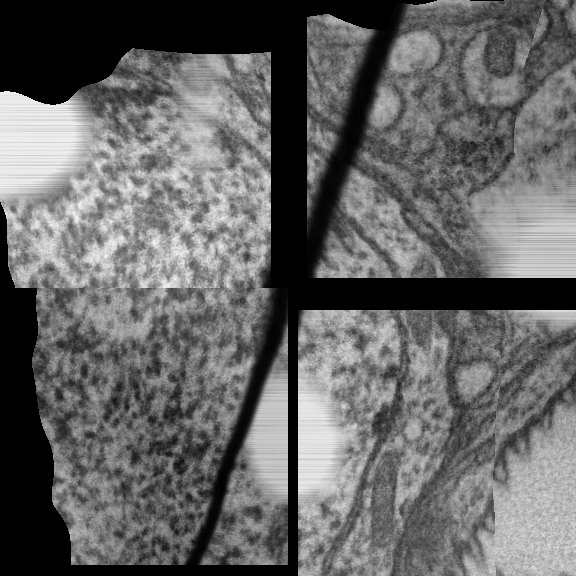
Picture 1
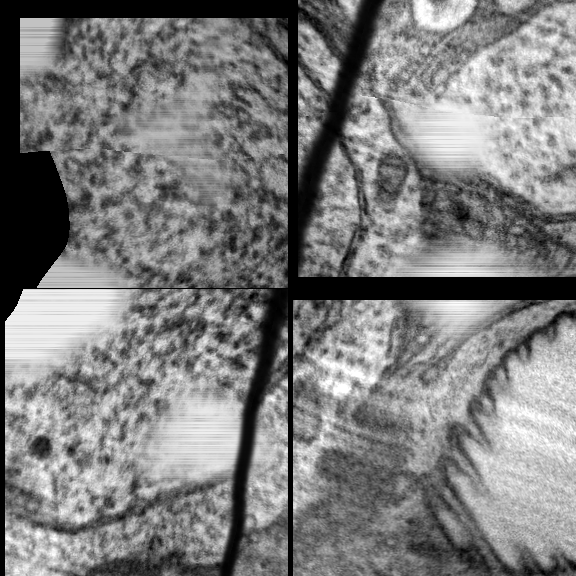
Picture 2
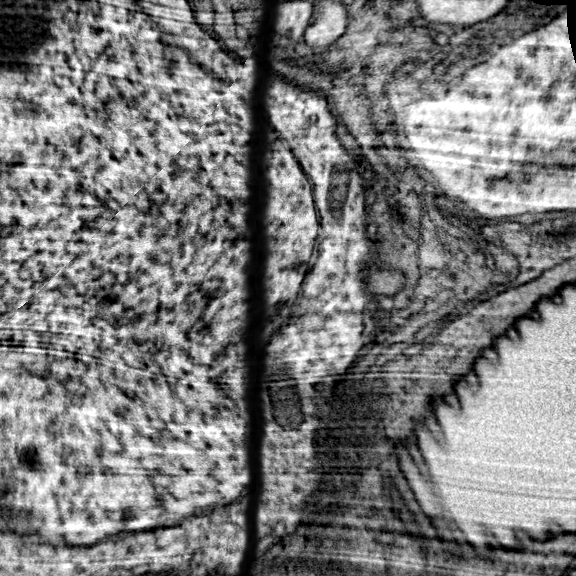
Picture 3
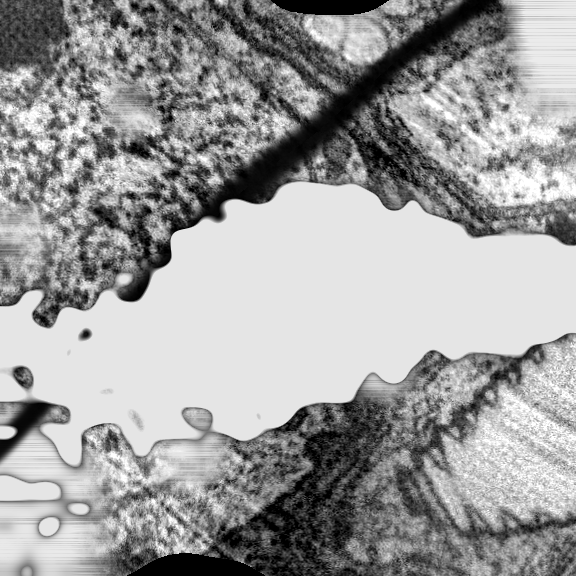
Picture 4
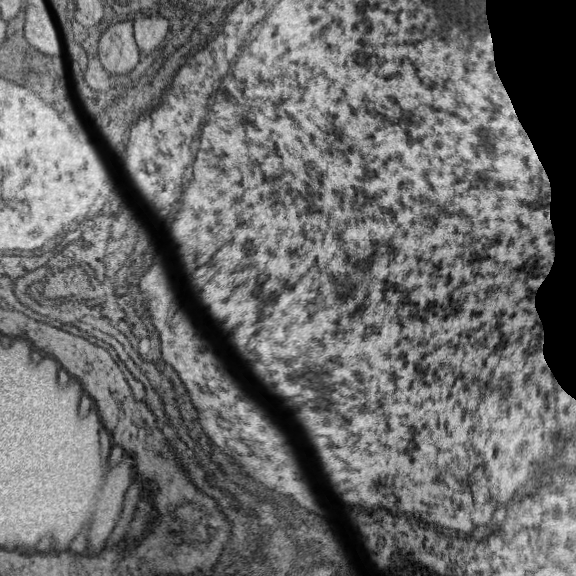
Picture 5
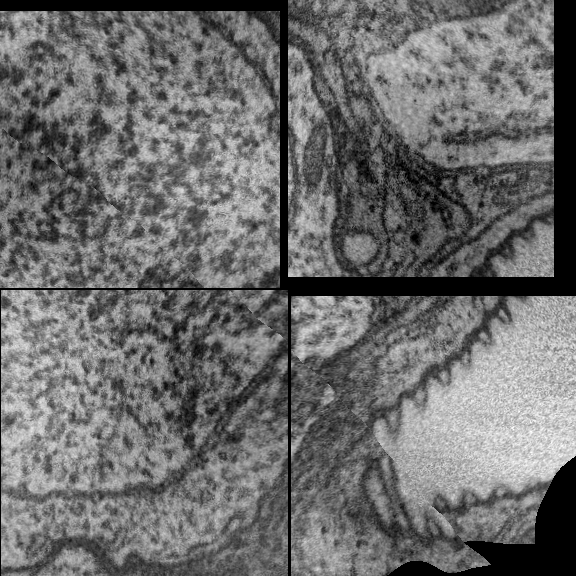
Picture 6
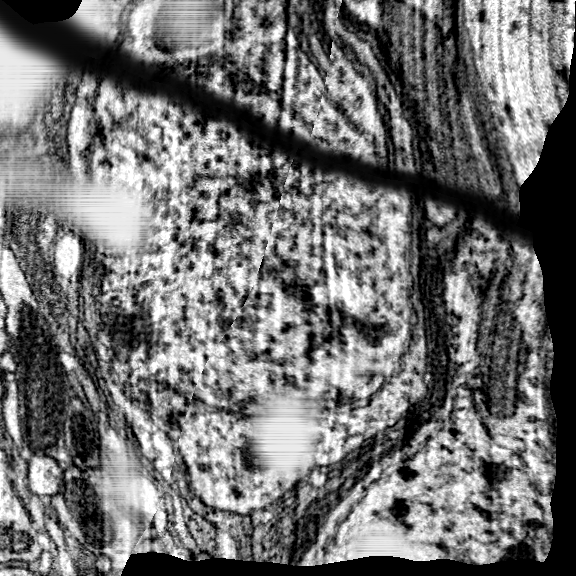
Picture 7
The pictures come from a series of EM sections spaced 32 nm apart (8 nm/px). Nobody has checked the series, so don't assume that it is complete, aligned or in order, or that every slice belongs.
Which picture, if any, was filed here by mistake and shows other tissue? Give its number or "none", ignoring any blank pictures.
7

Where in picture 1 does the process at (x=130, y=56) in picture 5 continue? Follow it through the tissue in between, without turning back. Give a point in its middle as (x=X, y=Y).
(x=380, y=113)

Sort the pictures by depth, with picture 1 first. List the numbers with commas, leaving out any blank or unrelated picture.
1, 6, 3, 2, 4, 5

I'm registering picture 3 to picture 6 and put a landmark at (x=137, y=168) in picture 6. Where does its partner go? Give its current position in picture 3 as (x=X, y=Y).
(x=217, y=200)

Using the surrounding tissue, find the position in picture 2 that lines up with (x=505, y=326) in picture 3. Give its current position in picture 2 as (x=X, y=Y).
(x=517, y=338)

